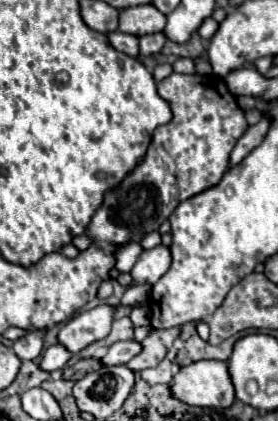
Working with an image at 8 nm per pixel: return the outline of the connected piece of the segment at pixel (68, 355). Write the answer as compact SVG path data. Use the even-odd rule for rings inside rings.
M55 343L51 347L45 349L43 357L41 357L41 369L45 371L55 371L55 369L61 369L65 367L75 355L69 351L69 349L63 349L63 345Z

